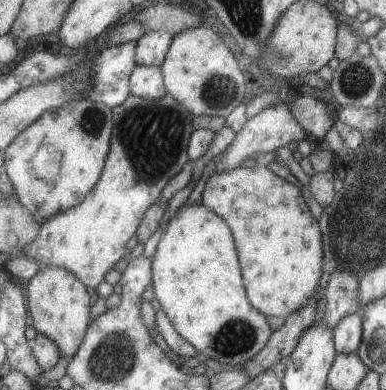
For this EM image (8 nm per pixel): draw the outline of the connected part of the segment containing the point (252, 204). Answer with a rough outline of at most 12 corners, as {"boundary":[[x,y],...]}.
{"boundary":[[267,166],[211,173],[249,302],[287,318],[321,288],[320,223]]}

